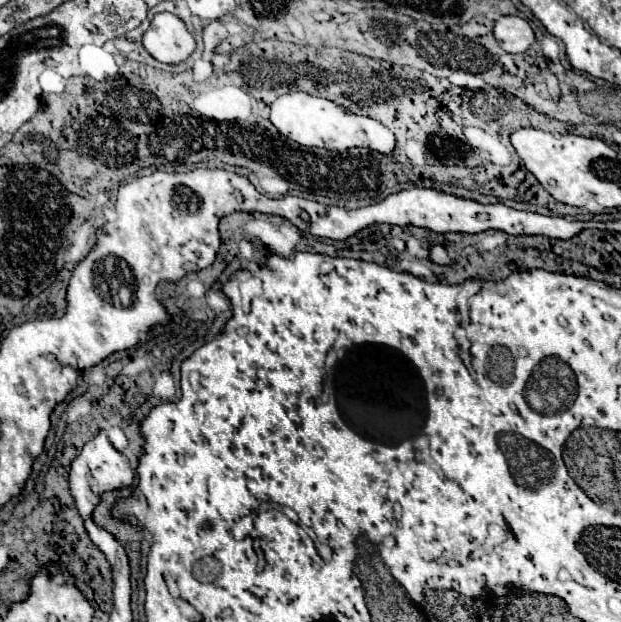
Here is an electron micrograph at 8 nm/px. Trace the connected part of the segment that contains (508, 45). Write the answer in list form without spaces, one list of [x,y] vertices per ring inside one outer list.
[[[501,16],[495,22],[493,34],[499,46],[509,54],[521,54],[529,50],[529,46],[535,42],[535,34],[531,26],[519,16]]]

